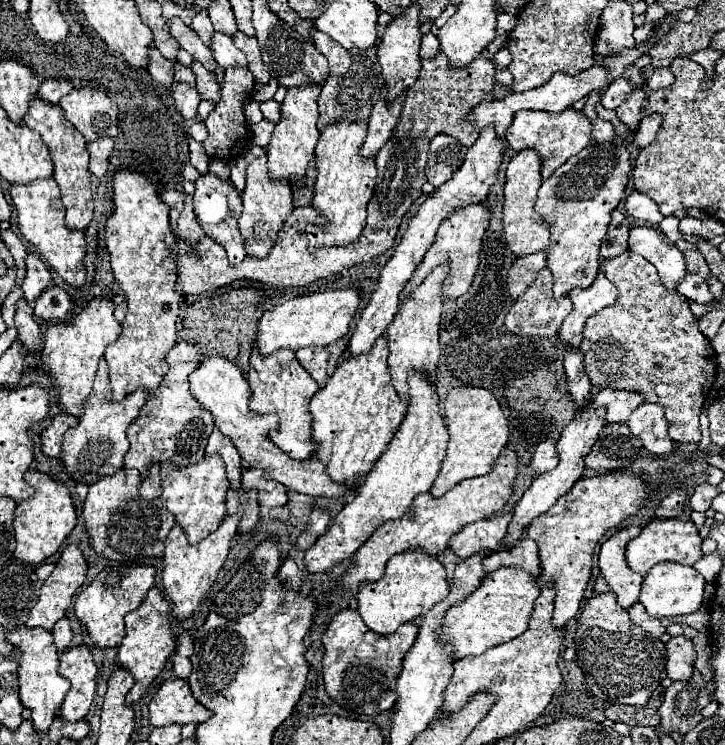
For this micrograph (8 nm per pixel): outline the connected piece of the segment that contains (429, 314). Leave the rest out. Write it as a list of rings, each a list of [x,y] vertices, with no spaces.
[[[448,263],[438,265],[426,279],[412,291],[400,305],[398,313],[394,315],[394,321],[386,329],[388,337],[388,367],[392,375],[392,383],[402,399],[408,401],[408,383],[406,375],[410,369],[426,371],[432,375],[436,371],[436,363],[440,357],[440,345],[438,345],[438,329],[440,329],[440,315],[442,315],[442,281],[448,273]]]

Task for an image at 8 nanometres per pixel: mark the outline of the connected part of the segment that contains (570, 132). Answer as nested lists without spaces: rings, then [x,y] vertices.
[[[564,109],[560,113],[544,113],[544,111],[518,111],[510,129],[506,131],[506,141],[512,151],[522,151],[526,147],[536,149],[542,155],[542,177],[550,177],[560,165],[564,165],[570,157],[578,155],[590,143],[592,123],[582,111]]]

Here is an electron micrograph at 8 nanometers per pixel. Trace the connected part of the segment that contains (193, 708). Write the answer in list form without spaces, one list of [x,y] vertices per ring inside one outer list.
[[[168,679],[150,701],[150,721],[156,727],[170,723],[204,723],[212,717],[212,711],[196,701],[188,681]]]

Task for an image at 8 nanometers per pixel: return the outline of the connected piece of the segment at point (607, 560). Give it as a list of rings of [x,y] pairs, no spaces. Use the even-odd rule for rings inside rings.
[[[628,527],[618,531],[602,545],[600,557],[598,557],[598,567],[604,579],[608,581],[608,585],[612,587],[612,591],[616,593],[622,609],[630,609],[638,601],[638,593],[642,585],[642,575],[634,573],[626,565],[626,557],[624,557],[628,541],[634,539],[638,533],[640,533],[640,527]]]

